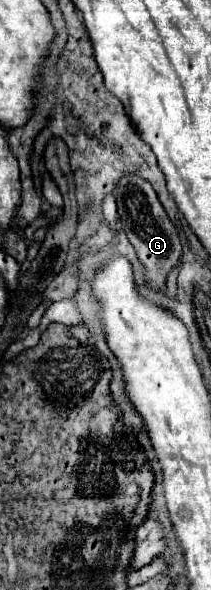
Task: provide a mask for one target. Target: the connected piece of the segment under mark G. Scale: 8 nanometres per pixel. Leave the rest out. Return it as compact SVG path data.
M125 173L119 179L113 195L117 199L119 221L121 221L123 229L127 231L127 237L137 251L137 257L147 267L147 281L155 289L161 289L165 285L167 273L179 263L179 257L181 257L181 243L179 243L177 229L173 227L163 205L159 203L155 189L151 187L149 181L143 181L143 177L139 177L135 173Z

